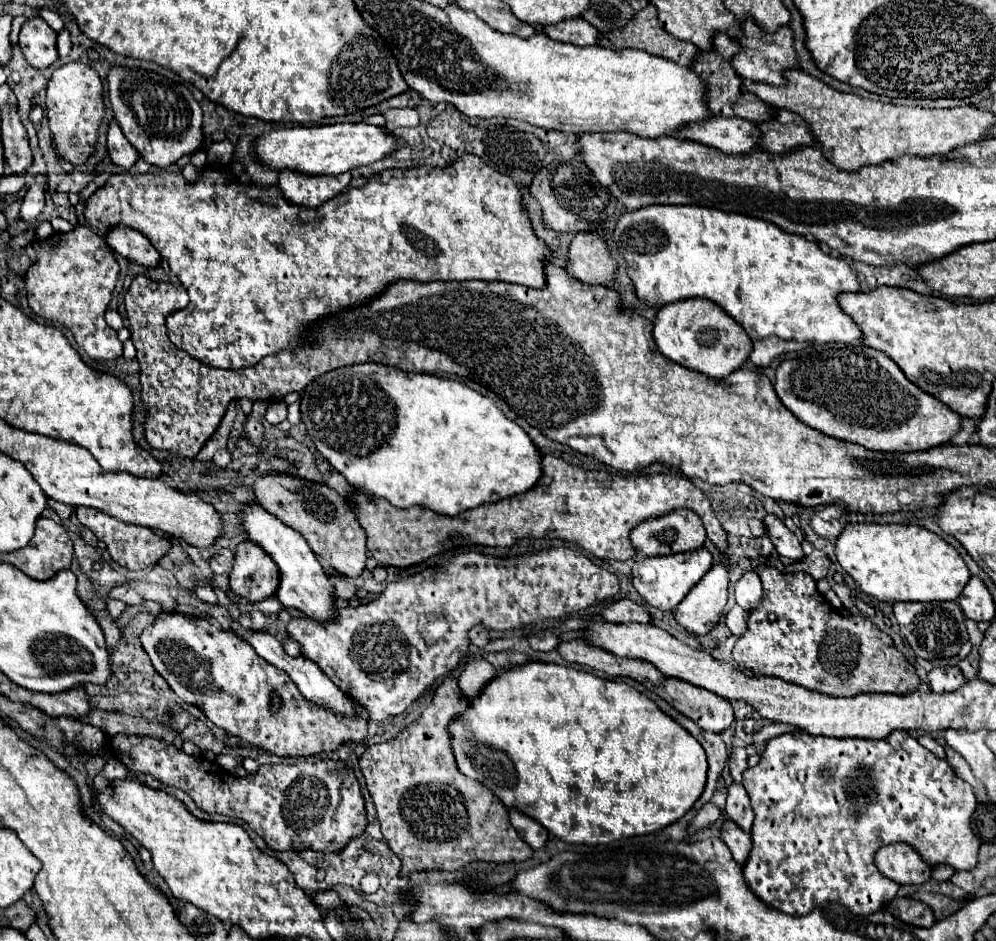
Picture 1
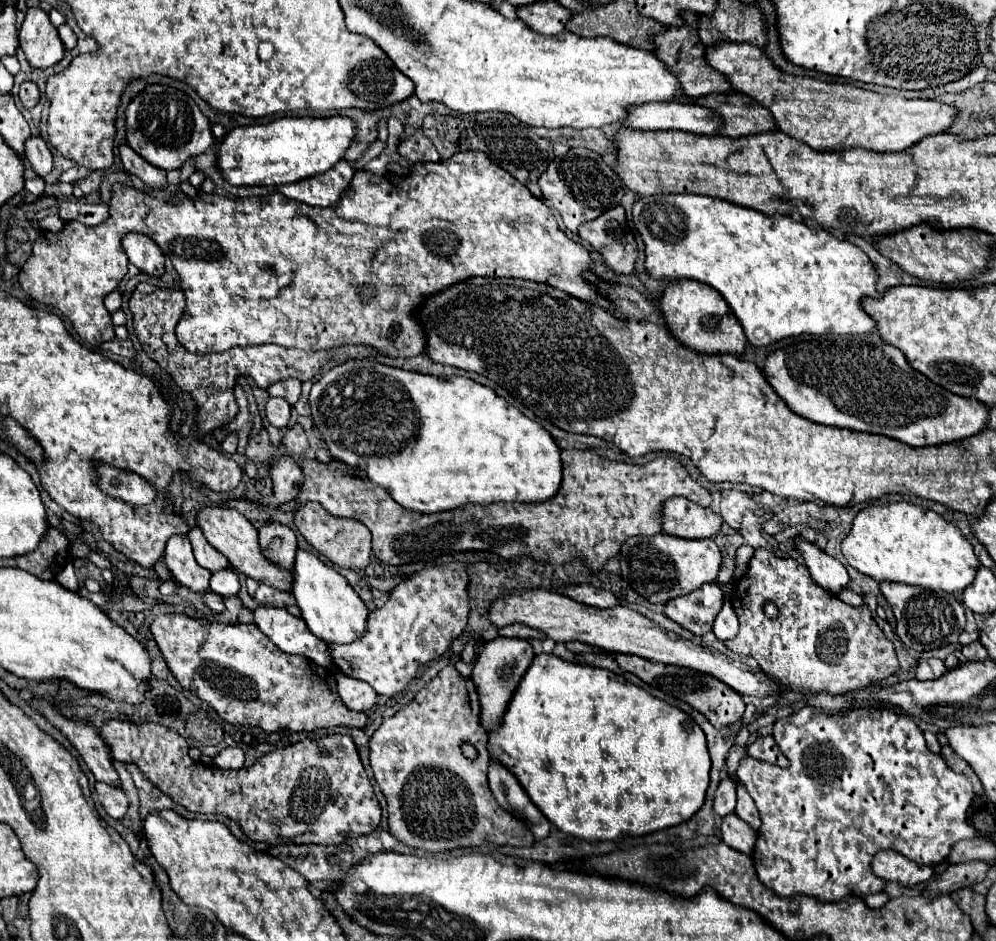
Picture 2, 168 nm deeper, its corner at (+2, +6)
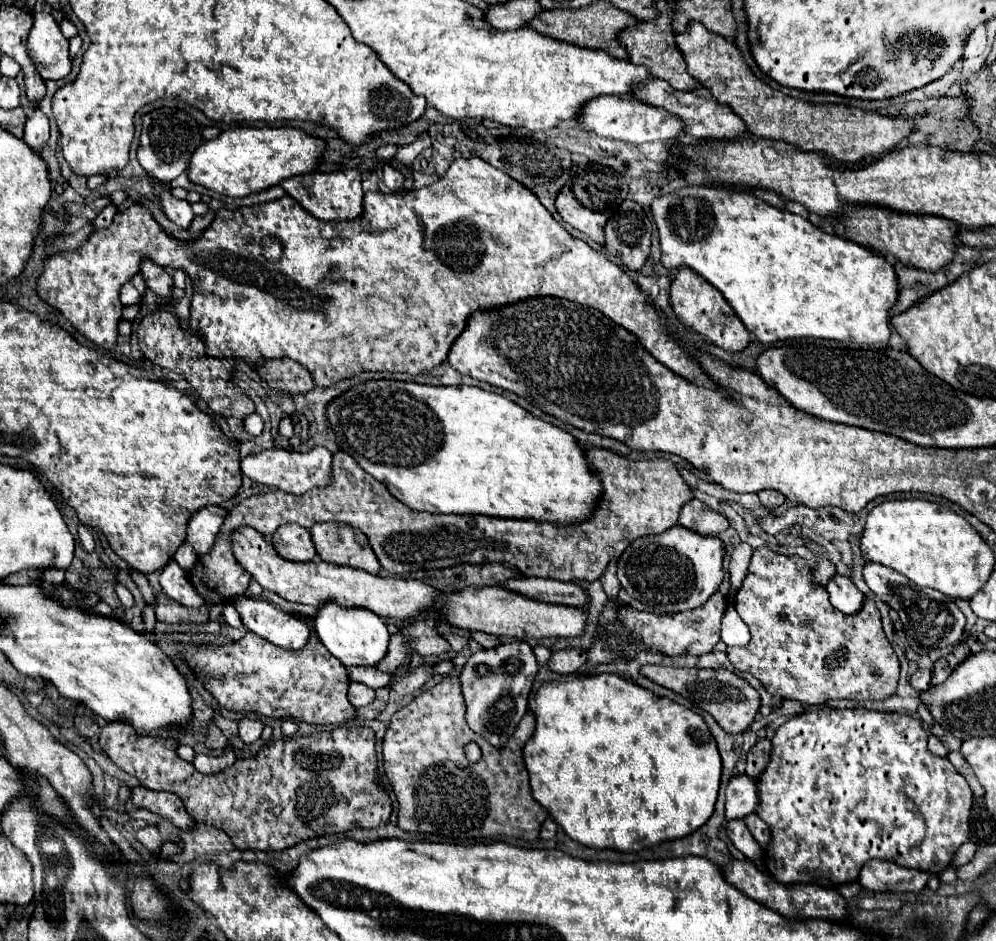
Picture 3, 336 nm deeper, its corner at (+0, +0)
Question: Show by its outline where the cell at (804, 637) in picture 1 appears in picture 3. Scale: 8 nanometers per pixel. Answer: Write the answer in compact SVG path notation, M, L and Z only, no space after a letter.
M766 546L756 548L748 568L748 576L734 596L734 604L740 618L748 624L752 640L744 648L728 648L728 658L736 670L756 676L770 694L782 700L824 704L826 700L842 698L884 700L896 692L900 662L882 630L876 604L866 598L864 608L858 614L844 616L842 612L836 612L836 608L832 608L828 600L826 588L812 586L810 566L802 558L774 554Z

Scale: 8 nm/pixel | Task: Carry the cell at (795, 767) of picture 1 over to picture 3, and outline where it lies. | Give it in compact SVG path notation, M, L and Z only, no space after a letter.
M856 708L856 710L812 710L804 712L798 716L792 716L788 722L784 722L776 734L772 736L772 756L770 764L758 778L758 792L760 792L760 804L756 814L770 826L772 832L772 842L764 852L764 864L768 872L782 884L794 884L794 882L820 882L820 884L830 884L840 886L846 882L854 882L862 864L866 860L878 858L878 860L888 860L896 862L898 866L912 866L916 870L924 870L928 874L940 874L950 866L950 860L954 856L954 850L960 848L970 836L970 812L974 795L968 782L948 758L940 758L932 754L926 748L926 732L920 724L920 720L910 718L906 714L896 714L896 712L876 712L876 710L866 710L866 708Z

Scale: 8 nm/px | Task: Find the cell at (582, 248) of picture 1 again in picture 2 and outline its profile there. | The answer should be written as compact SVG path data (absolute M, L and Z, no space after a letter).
M616 206L594 222L586 222L578 228L578 236L586 240L600 256L604 264L616 274L632 274L636 262L636 242L628 230L624 208Z

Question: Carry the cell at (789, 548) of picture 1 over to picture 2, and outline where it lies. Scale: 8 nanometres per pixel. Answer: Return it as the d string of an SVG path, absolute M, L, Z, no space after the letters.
M802 536L794 538L794 548L806 560L806 566L818 586L822 586L824 590L832 594L838 594L840 590L846 588L848 572L838 560L830 558L828 554L824 554L820 548L816 548L812 542L808 542Z

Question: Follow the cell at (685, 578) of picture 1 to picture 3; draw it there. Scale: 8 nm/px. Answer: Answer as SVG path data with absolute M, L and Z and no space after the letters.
M674 526L664 534L644 536L632 542L618 560L618 580L622 588L654 612L684 612L702 606L720 586L724 572L724 542L718 536L702 536L684 526Z

